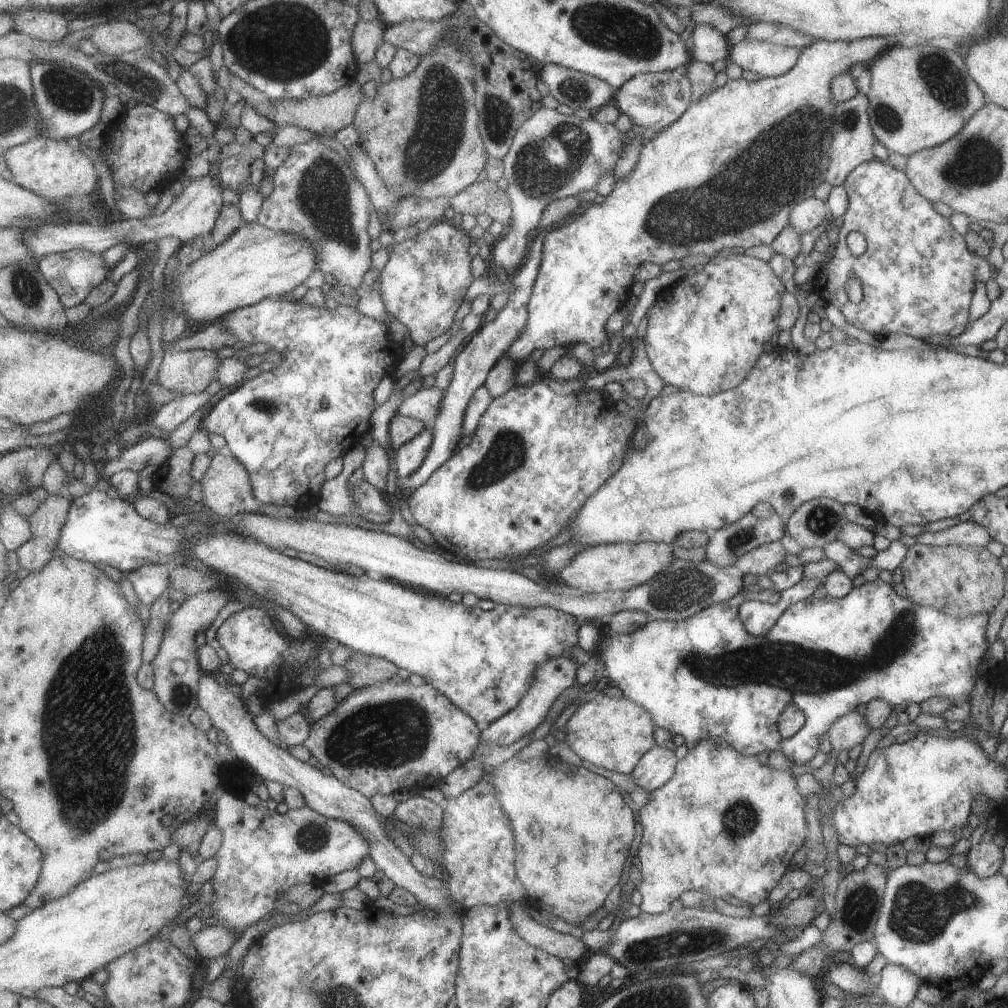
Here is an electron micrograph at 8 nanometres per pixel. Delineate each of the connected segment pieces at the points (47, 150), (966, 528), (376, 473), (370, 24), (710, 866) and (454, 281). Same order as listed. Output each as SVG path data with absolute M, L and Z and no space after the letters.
M33 137L5 152L9 168L15 175L14 182L52 201L69 200L76 196L90 195L99 188L99 174L93 161L73 142L47 137Z
M963 521L942 531L923 531L915 537L917 543L930 547L969 545L985 547L991 540L985 528L973 521Z
M373 438L373 442L368 446L363 466L366 480L380 491L389 491L388 476L392 468L391 463L390 450Z
M380 16L377 20L361 20L356 26L353 46L360 65L376 60L379 47L384 43L384 32L387 26Z
M709 738L698 740L698 743L693 748L688 749L681 760L676 761L673 776L658 789L648 793L649 800L647 804L638 810L639 822L641 823L641 839L636 854L639 858L638 870L641 873L641 882L636 889L642 896L639 907L643 913L656 915L665 912L669 909L671 901L675 900L683 891L703 891L709 896L727 901L741 900L749 906L759 904L759 902L766 900L775 883L788 870L789 860L791 860L793 853L804 844L806 837L805 801L799 794L797 783L790 771L778 771L767 764L761 765L756 757L743 756L733 750L725 741Z
M448 220L434 222L426 231L413 239L393 244L387 264L381 270L380 293L391 317L396 318L409 330L415 345L425 346L437 336L445 334L455 324L455 314L465 302L467 291L473 284L473 258L469 254L472 238L461 226L455 227Z

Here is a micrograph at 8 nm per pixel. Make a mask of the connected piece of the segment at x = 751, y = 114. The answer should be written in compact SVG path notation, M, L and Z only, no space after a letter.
M867 37L852 41L824 41L823 39L812 42L801 49L797 62L786 73L776 77L762 77L757 81L745 79L729 79L722 87L713 89L711 93L691 102L686 111L668 127L661 129L645 146L640 148L638 160L633 171L619 182L615 182L613 191L605 197L601 204L585 204L573 216L555 228L541 232L542 251L538 273L532 284L532 294L526 304L528 319L524 331L509 345L507 356L517 365L529 360L533 350L545 350L551 346L562 346L567 349L578 342L587 344L595 351L603 351L609 346L605 322L615 311L619 311L630 295L631 285L634 281L634 272L641 263L655 263L662 266L669 260L680 260L694 255L713 257L719 250L730 248L732 251L744 251L751 246L771 244L776 236L787 225L790 210L801 201L813 197L813 190L818 184L825 184L824 174L830 158L827 156L830 140L832 139L832 122L834 121L834 108L837 104L830 91L830 82L834 76L847 73L853 64L860 63L866 66L877 55L889 46L895 44L894 38Z

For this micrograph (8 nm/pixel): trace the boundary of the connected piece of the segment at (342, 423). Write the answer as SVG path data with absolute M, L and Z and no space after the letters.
M278 298L263 299L260 303L237 309L223 317L226 327L233 331L241 345L254 344L256 342L267 343L270 348L284 354L284 360L277 362L276 368L270 372L262 372L259 376L245 381L242 385L228 395L225 395L211 410L207 417L201 421L201 427L207 429L213 434L219 434L224 437L233 455L235 455L248 468L252 476L253 490L256 497L263 504L275 504L277 506L297 506L297 508L311 508L317 506L321 500L322 488L327 480L325 476L325 466L331 460L337 460L339 456L343 458L344 454L355 448L363 442L365 434L372 430L372 416L377 410L375 402L375 388L381 382L383 374L392 374L395 366L404 358L405 349L395 342L393 333L389 327L381 321L375 320L363 314L357 307L338 305L335 310L327 310L325 306L318 308L309 306L301 300L285 301Z

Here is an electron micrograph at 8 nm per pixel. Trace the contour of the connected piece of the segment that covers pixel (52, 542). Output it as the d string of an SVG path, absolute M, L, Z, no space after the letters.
M48 494L37 512L27 518L34 537L16 552L20 567L26 568L31 573L39 572L56 557L55 548L59 547L63 527L70 517L73 500L71 495Z

